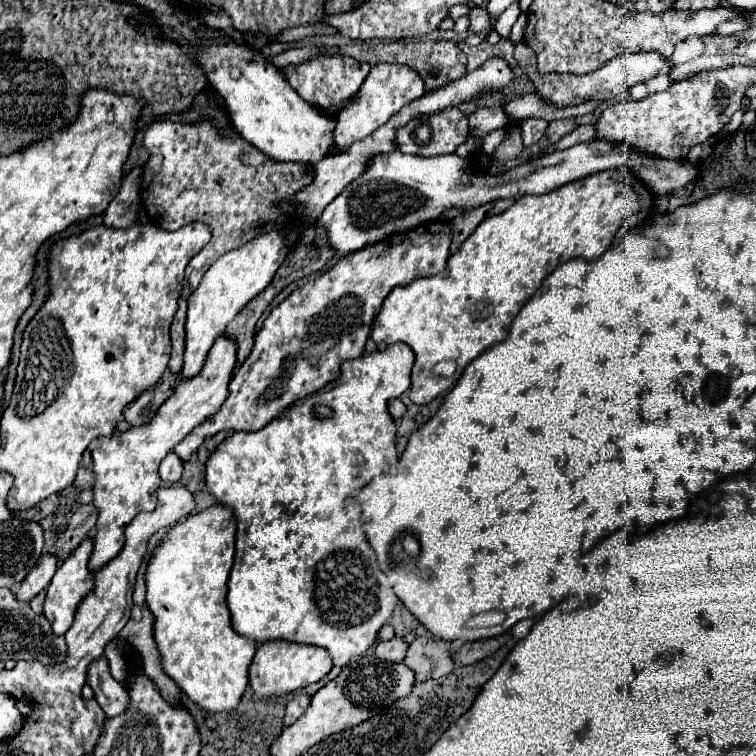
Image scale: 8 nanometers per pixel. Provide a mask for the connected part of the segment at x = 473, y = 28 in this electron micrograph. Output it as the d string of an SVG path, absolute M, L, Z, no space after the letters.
M478 6L478 8L470 10L470 28L468 28L470 32L474 32L474 34L480 34L480 32L488 34L488 32L494 30L494 26L496 26L496 20L488 14L486 8Z

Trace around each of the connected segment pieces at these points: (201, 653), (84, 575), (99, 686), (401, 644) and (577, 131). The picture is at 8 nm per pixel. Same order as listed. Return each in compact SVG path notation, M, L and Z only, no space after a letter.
M214 504L172 526L146 568L146 606L154 614L154 640L160 652L162 670L194 704L210 712L226 712L238 706L248 686L248 666L256 652L256 644L252 640L238 636L232 630L230 610L226 606L228 574L234 560L234 536L236 518L232 510L222 504Z
M86 538L78 548L76 552L62 564L58 566L48 590L46 590L46 600L44 600L44 616L48 618L48 622L52 624L52 630L56 636L62 636L72 620L74 620L74 612L80 604L80 600L94 588L94 576L88 572L88 560L92 556L92 540Z
M102 656L90 664L86 682L92 686L94 696L108 718L114 718L118 714L126 712L126 708L130 704L130 694L118 680L112 678L106 656Z
M394 636L390 642L380 642L380 644L376 646L376 656L378 656L380 660L400 662L400 660L404 658L406 650L408 650L408 644L406 644L402 638Z
M584 124L584 126L576 126L566 138L562 138L558 144L556 144L556 150L564 150L564 148L570 148L574 144L580 144L580 142L588 142L596 136L596 130L594 126L590 124Z

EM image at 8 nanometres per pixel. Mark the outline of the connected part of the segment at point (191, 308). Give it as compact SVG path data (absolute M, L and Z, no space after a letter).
M296 228L286 236L280 232L268 232L238 250L226 252L210 266L200 286L188 298L188 344L184 350L184 366L180 372L182 380L194 378L202 370L214 340L222 336L228 322L232 322L238 312L272 282L278 266L282 266L282 262L286 260L288 248L294 240Z

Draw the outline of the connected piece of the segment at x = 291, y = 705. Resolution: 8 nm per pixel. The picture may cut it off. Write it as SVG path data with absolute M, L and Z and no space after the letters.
M296 694L292 702L288 702L286 706L286 714L284 714L284 720L282 720L282 728L288 728L290 724L294 724L308 708L310 704L310 696L304 696L304 694Z

